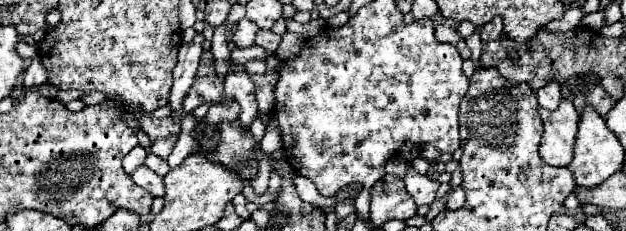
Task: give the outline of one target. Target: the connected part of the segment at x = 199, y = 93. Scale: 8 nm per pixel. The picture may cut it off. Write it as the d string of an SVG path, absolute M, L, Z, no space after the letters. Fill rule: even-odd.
M206 50L200 60L200 68L196 72L194 84L190 86L190 92L186 100L182 100L184 112L192 112L200 104L232 104L232 98L224 94L224 82L216 74L216 64L212 50Z

